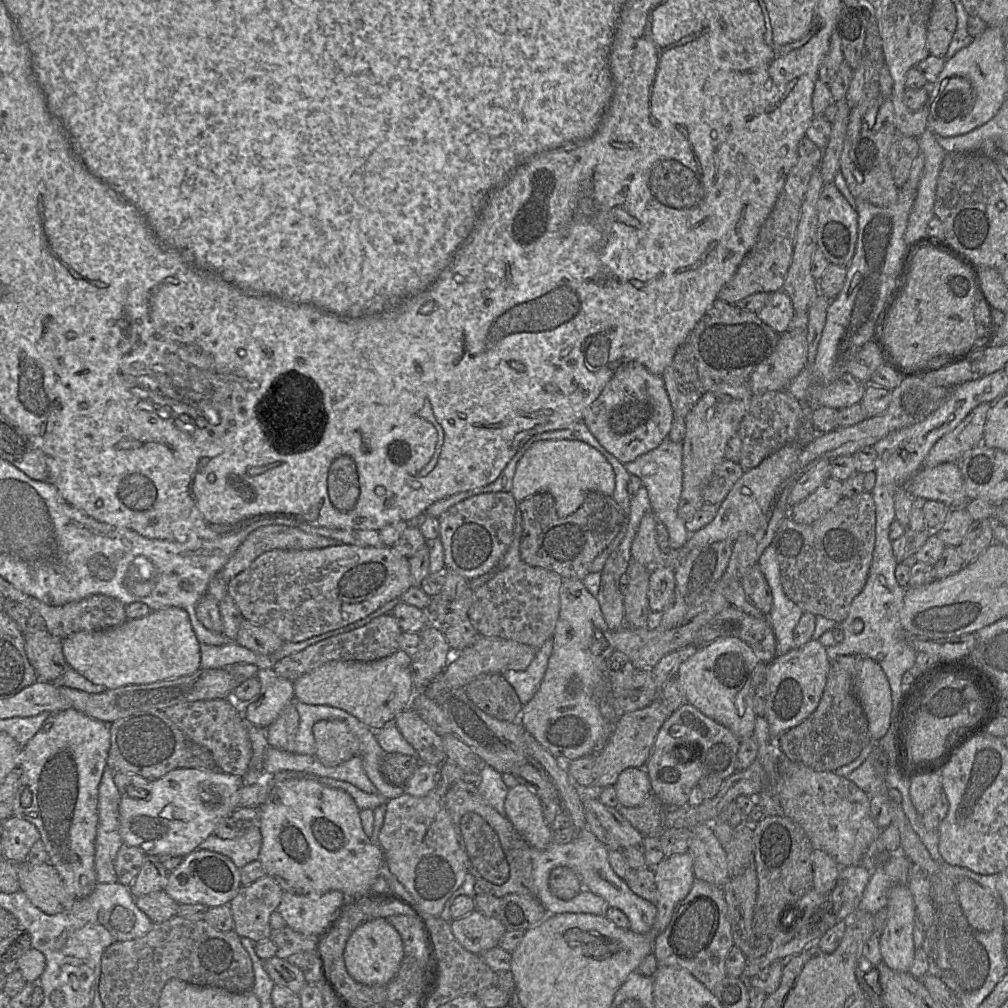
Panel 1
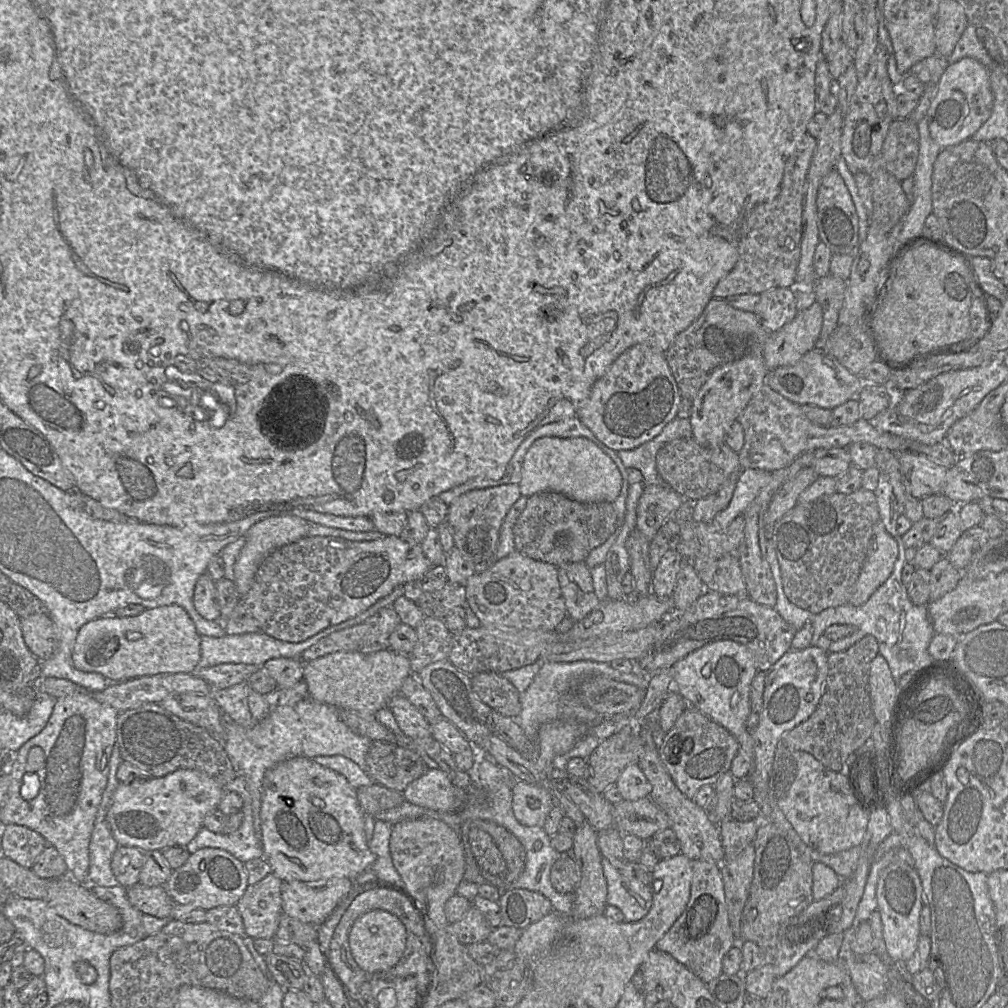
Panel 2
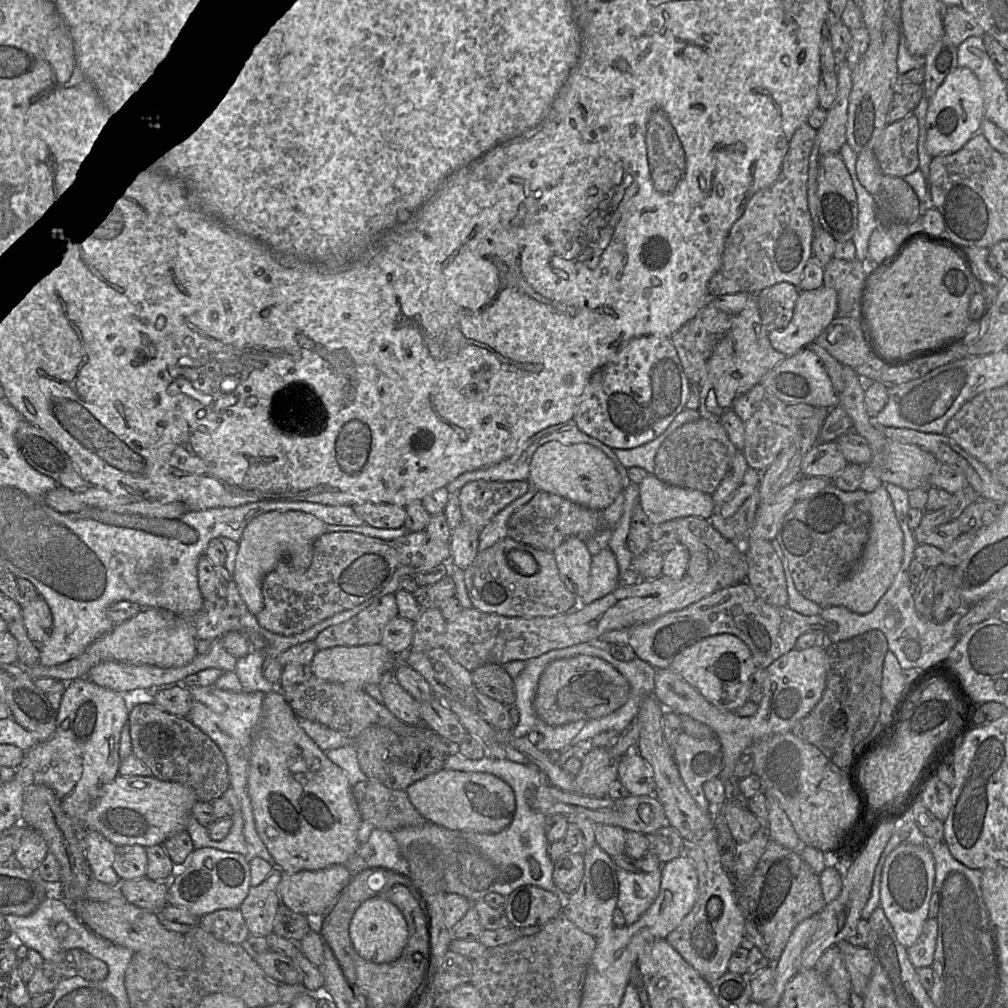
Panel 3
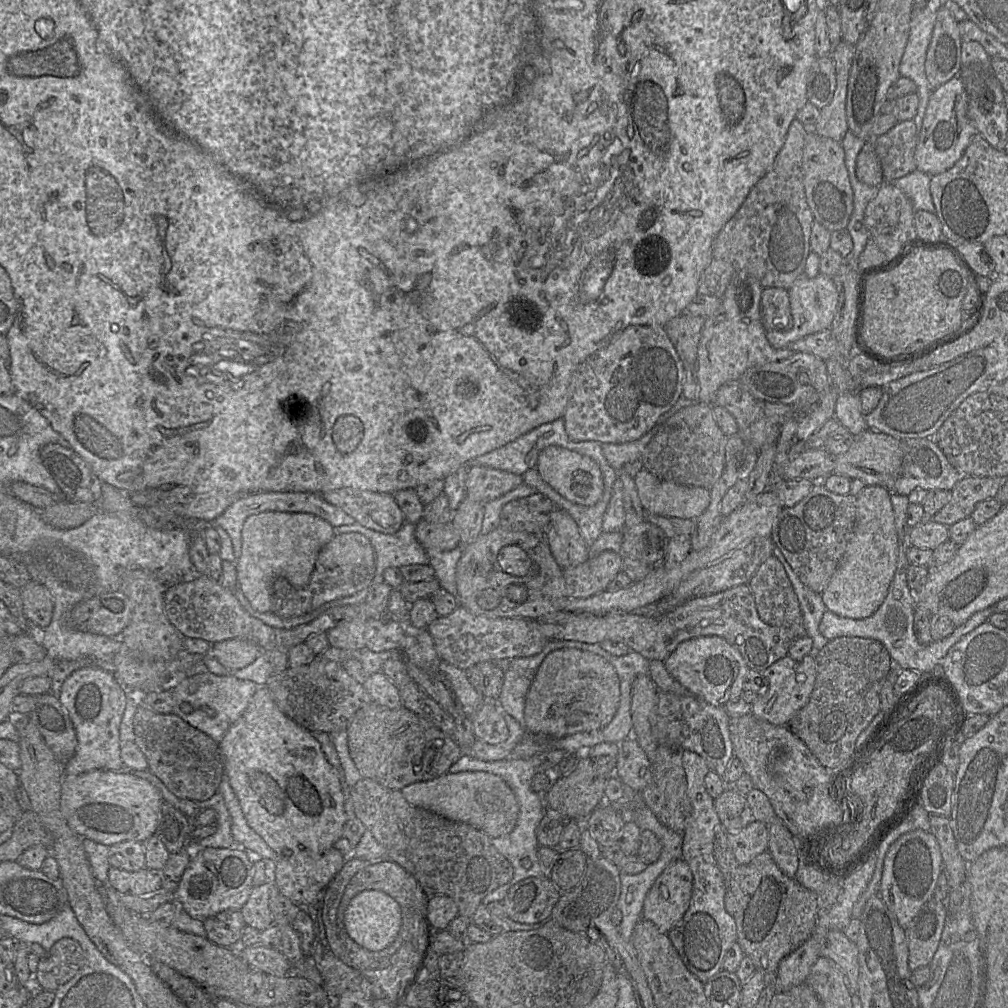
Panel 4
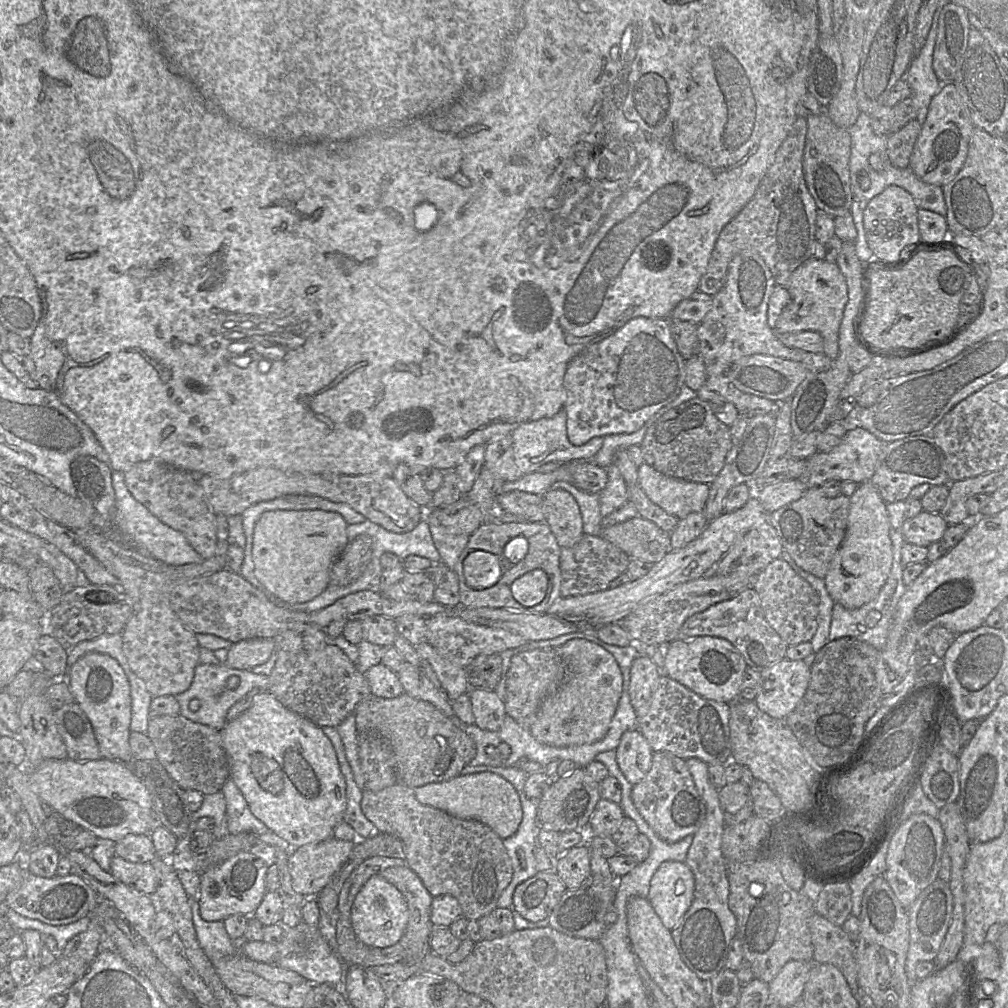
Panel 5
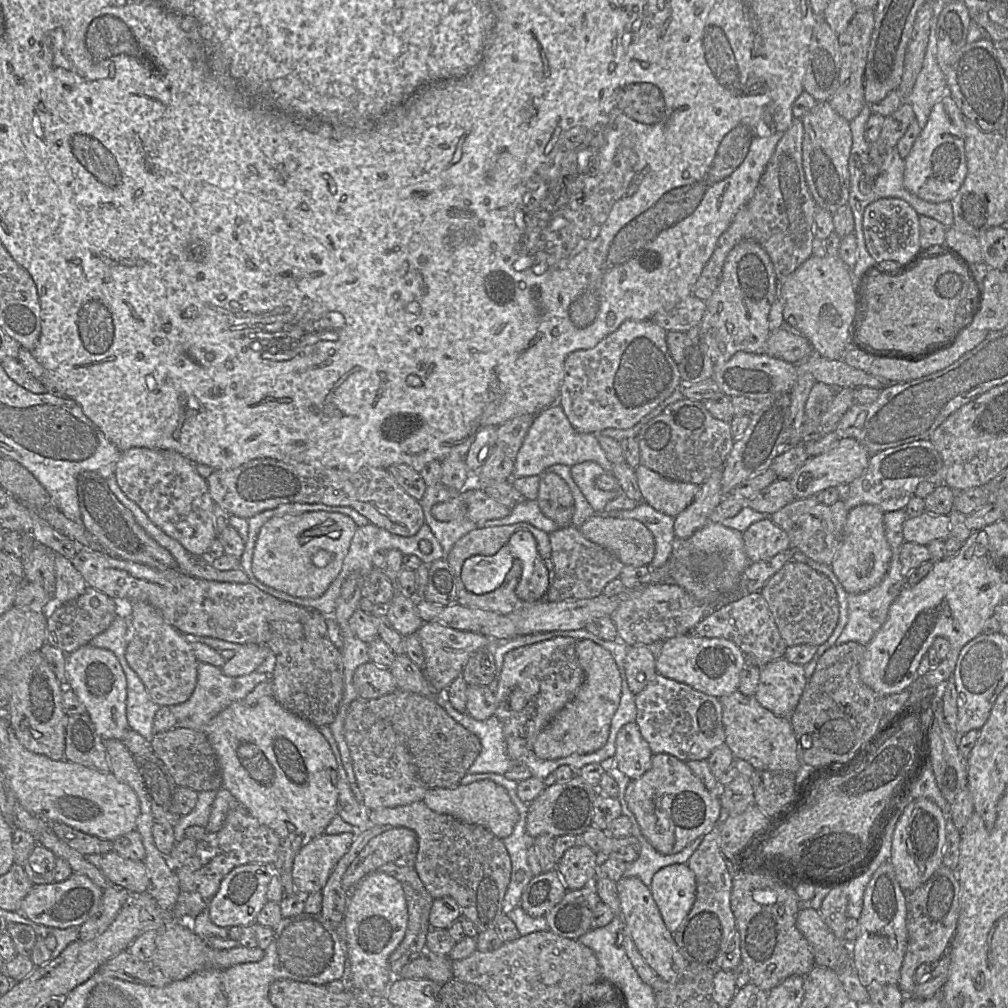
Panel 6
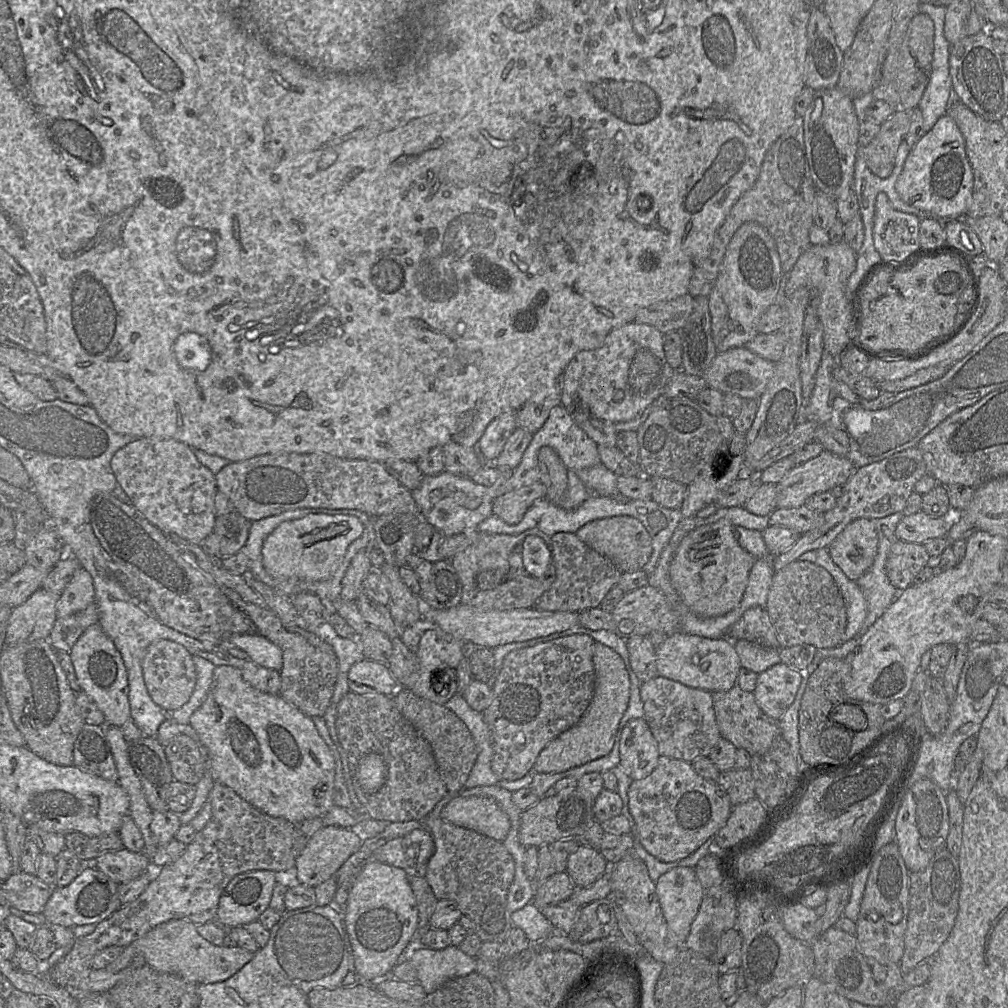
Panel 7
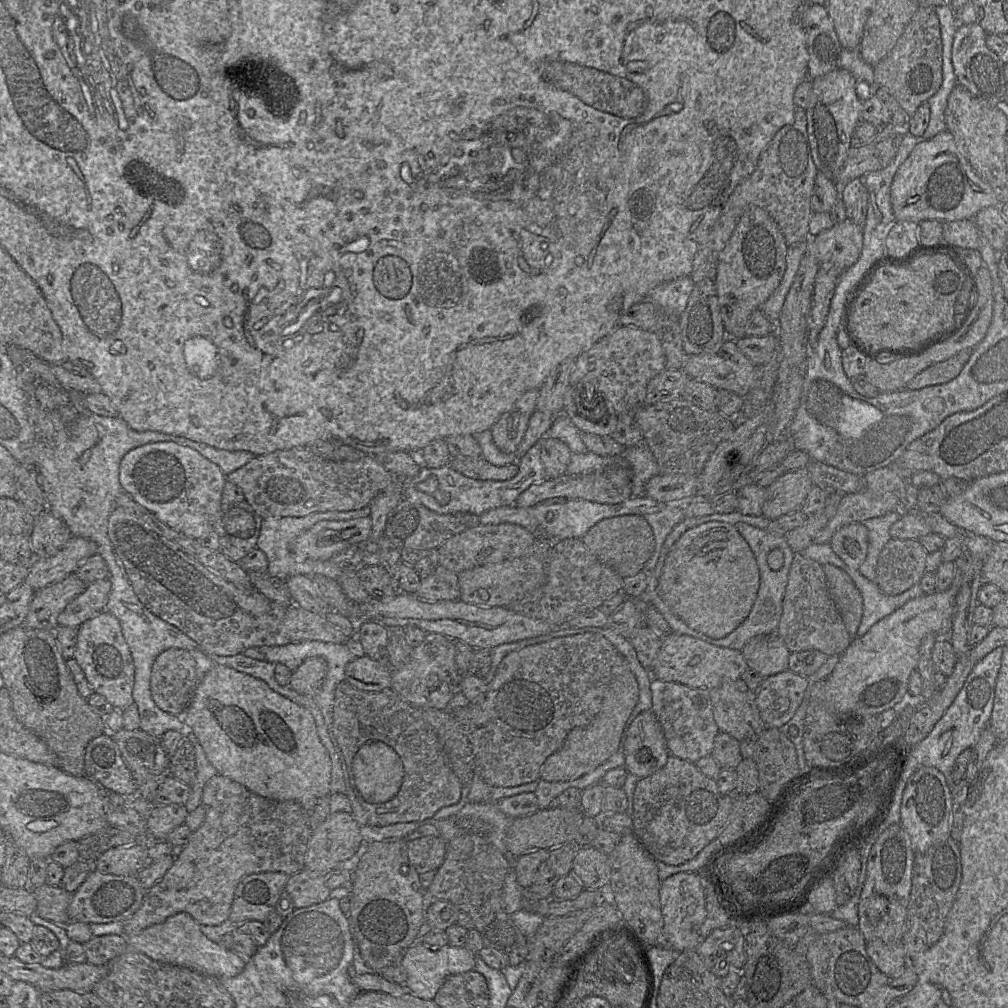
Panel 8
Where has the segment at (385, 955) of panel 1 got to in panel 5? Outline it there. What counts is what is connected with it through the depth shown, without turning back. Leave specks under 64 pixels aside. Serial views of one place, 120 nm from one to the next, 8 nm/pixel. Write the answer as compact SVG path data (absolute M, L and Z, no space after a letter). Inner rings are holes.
M380 875L372 876L357 894L351 923L356 937L365 945L386 948L403 937L408 923L408 906L401 892Z

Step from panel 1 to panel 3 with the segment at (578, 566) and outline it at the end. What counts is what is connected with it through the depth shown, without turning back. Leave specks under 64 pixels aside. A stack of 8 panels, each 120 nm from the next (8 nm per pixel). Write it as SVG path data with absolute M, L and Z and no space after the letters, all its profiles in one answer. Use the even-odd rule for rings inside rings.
M539 491L511 515L507 523L507 532L508 536L517 542L553 553L570 537L587 542L605 529L602 511L581 506L555 494Z

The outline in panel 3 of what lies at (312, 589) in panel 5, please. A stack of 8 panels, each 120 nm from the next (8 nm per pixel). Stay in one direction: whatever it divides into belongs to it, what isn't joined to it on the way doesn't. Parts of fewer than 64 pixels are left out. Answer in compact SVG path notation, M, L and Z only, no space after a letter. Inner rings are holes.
M271 511L247 524L239 541L232 578L251 614L256 616L263 609L262 581L280 560L287 558L290 566L298 572L304 572L310 567L314 542L327 533L327 525L314 515L301 511Z

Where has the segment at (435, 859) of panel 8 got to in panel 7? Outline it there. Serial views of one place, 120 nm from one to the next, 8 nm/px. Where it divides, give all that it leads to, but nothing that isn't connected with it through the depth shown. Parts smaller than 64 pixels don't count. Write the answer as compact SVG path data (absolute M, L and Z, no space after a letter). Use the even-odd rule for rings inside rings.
M425 828L415 829L376 849L372 853L370 861L406 869L411 866L427 864L434 850L434 841L429 831Z

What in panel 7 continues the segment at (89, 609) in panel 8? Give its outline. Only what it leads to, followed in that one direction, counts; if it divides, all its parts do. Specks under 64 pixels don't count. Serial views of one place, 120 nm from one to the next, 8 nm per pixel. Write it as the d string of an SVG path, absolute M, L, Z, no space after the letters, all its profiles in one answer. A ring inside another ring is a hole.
M80 567L60 593L56 605L57 618L81 611L93 602L95 602L93 579L84 568Z

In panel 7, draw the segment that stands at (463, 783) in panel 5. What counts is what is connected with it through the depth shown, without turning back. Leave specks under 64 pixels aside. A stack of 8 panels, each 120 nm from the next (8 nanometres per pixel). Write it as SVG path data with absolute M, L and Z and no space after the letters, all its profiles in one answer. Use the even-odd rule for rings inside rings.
M460 792L442 809L440 817L503 842L510 830L507 813L493 798L462 796Z

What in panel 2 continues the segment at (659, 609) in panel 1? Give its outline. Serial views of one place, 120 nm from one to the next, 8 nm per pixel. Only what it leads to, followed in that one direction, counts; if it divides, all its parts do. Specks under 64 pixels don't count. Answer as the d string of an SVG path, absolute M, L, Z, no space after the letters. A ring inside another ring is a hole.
M671 547L664 554L653 570L651 593L660 599L671 598L684 559L676 547Z

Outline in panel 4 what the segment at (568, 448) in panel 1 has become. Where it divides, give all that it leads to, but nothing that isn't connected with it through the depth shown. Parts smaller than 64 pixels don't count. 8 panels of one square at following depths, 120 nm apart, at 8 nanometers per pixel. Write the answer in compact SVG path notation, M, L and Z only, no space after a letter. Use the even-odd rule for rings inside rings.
M551 445L540 452L536 469L543 480L556 492L575 504L593 506L603 496L602 472L599 465L586 455L581 455L561 446Z

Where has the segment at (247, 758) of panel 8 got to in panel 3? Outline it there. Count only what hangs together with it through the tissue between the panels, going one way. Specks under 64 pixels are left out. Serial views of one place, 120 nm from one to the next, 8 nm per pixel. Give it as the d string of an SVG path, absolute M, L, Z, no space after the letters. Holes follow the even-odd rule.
M279 690L271 691L264 696L262 704L262 716L255 731L251 746L248 770L248 793L251 800L257 833L272 855L276 863L275 868L279 868L283 874L294 874L302 870L321 870L337 864L345 865L348 859L358 852L360 844L358 842L357 835L360 823L362 822L362 817L353 795L353 787L350 785L345 771L334 764L326 756L325 752L322 751L300 727L299 719Z

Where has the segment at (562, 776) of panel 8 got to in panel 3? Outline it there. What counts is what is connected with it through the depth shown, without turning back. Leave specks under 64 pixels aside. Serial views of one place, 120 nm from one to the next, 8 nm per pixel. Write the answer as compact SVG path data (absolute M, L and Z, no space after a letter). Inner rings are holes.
M578 655L548 664L539 678L533 707L544 723L560 726L605 717L623 706L629 696L630 685L614 666L595 656Z

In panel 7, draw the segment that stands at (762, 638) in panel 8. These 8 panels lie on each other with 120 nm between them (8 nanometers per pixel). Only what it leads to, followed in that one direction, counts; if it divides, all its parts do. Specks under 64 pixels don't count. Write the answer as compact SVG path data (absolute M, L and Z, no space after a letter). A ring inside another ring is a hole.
M747 640L733 641L741 666L760 674L781 662L780 649L766 647Z

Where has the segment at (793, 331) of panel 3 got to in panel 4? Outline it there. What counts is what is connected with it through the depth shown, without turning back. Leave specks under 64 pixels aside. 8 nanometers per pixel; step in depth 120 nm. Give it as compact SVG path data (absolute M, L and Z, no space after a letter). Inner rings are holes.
M819 273L814 278L801 274L788 289L793 327L788 331L767 331L769 343L776 349L787 348L789 344L814 333L831 328L834 320L839 294L832 277Z

